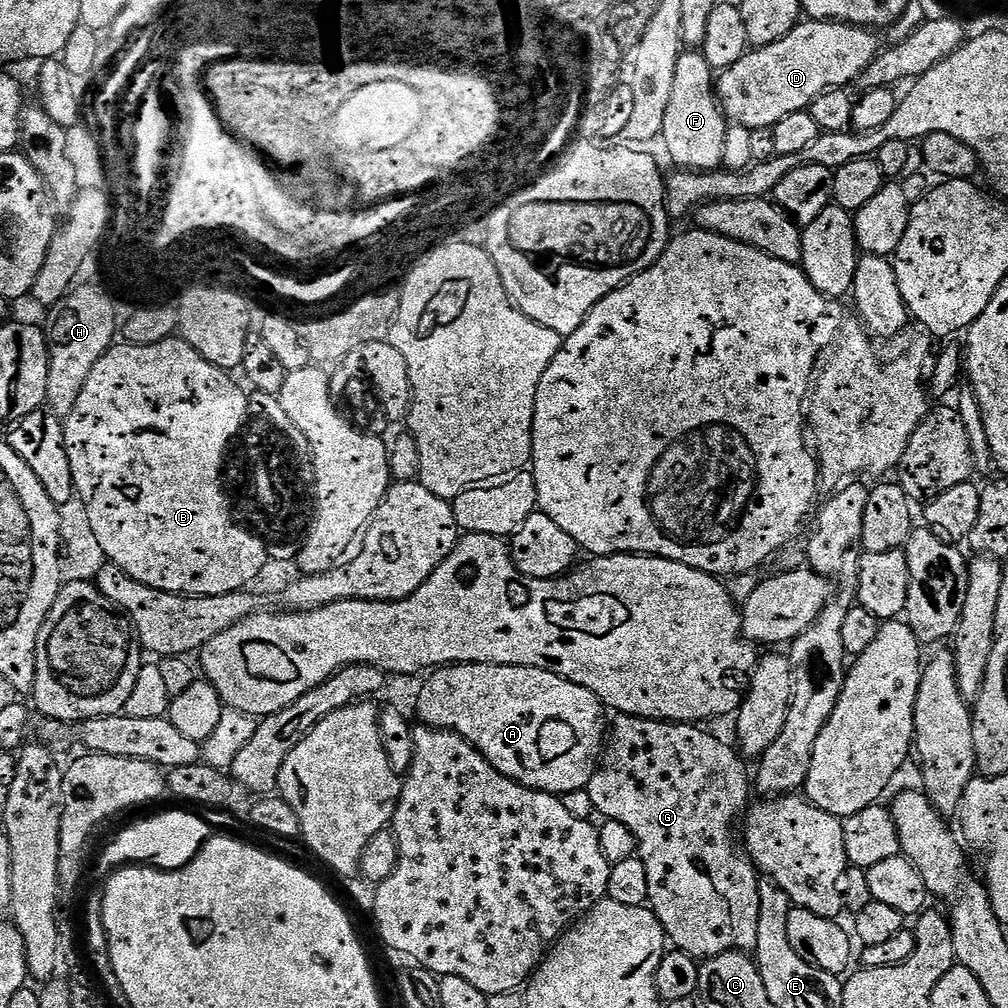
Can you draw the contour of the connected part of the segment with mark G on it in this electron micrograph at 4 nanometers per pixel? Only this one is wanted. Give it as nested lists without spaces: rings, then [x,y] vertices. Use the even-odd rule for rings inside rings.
[[[623,714],[617,715],[615,718],[617,720],[613,724],[611,721],[610,724],[611,736],[606,744],[602,763],[597,767],[596,773],[592,775],[592,781],[588,783],[587,790],[590,798],[594,798],[594,806],[601,817],[614,822],[622,822],[636,836],[638,855],[644,861],[646,874],[650,878],[648,904],[653,914],[659,918],[664,927],[667,939],[679,951],[697,958],[721,956],[723,952],[751,953],[758,942],[758,890],[760,889],[761,877],[758,875],[756,865],[752,863],[737,836],[738,821],[750,804],[750,799],[748,800],[750,772],[744,769],[743,762],[745,763],[745,761],[742,759],[741,753],[733,745],[732,749],[730,745],[723,744],[718,737],[703,732],[703,727],[695,724],[671,724],[668,720],[647,720],[641,716],[626,716]]]

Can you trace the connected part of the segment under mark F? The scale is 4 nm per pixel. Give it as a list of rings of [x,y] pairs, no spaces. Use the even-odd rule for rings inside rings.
[[[684,50],[674,70],[674,86],[666,106],[666,122],[662,133],[664,148],[680,170],[710,172],[722,165],[722,146],[726,146],[726,130],[730,127],[716,98],[714,69],[703,51]]]

